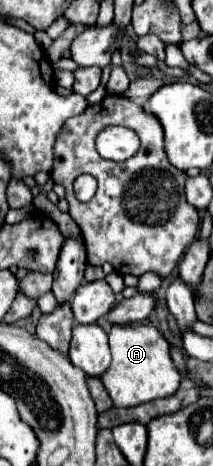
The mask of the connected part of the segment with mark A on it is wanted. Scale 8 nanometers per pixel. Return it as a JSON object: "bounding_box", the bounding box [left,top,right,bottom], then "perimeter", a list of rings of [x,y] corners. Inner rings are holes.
{"bounding_box":[101,325,181,407],"perimeter":[[[113,325],[109,331],[109,347],[111,347],[111,365],[109,369],[101,375],[101,381],[113,401],[113,407],[133,407],[141,405],[159,397],[169,397],[179,389],[181,373],[171,359],[171,345],[169,341],[153,327],[153,325],[135,325],[135,327],[125,327],[125,325]]]}

